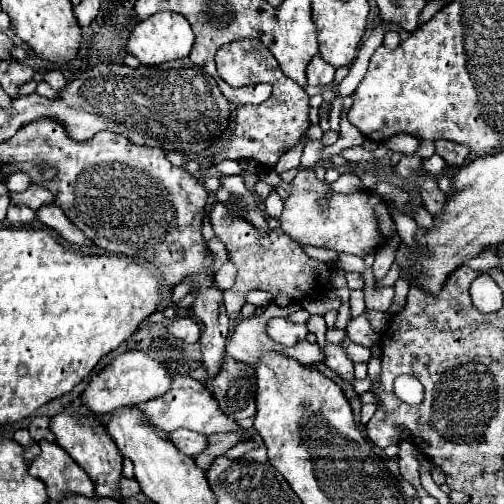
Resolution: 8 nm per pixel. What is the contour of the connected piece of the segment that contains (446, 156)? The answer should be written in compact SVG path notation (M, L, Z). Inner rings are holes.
M437 140L435 142L435 152L449 164L449 166L463 166L471 152L469 146L465 144L457 144L457 142L449 142L449 140Z

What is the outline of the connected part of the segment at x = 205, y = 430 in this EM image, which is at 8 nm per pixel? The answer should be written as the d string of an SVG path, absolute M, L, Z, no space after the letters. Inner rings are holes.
M173 374L173 384L171 384L169 392L165 392L159 398L153 398L145 404L139 404L137 408L143 412L143 416L149 420L149 424L153 424L155 428L165 430L165 432L173 432L177 428L187 428L187 430L199 432L203 436L211 436L215 432L239 432L239 434L243 434L243 442L255 438L255 430L239 428L235 420L231 420L229 416L225 416L221 412L217 400L213 400L211 390L205 384L193 380L191 376Z

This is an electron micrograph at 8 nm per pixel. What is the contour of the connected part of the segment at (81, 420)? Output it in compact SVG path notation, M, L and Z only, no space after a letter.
M67 406L61 414L57 414L51 420L51 432L57 438L57 444L87 472L87 476L95 484L95 496L103 498L115 498L117 502L123 502L119 492L119 480L123 478L123 456L117 450L113 438L103 430L97 422L97 418L85 408L85 406Z

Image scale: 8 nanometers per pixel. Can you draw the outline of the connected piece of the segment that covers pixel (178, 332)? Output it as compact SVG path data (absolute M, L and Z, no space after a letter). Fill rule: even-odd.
M175 318L167 328L175 338L181 338L183 342L193 344L199 340L199 326L191 318Z

